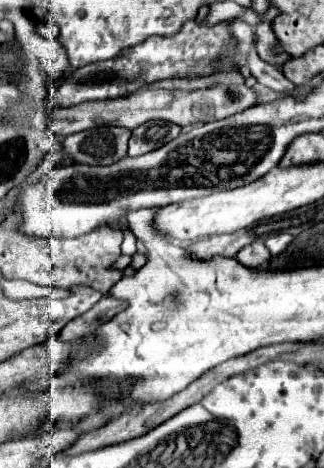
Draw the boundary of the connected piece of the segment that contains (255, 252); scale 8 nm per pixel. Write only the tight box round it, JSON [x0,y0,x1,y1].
[237,242,271,266]

